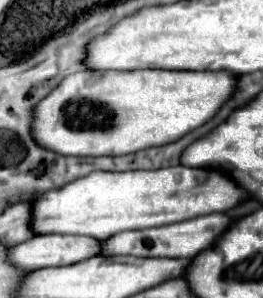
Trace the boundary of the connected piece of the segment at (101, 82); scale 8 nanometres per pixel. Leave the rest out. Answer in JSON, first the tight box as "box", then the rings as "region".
{"box":[32,71,234,157],"region":[[[80,71],[68,75],[32,109],[32,139],[58,155],[100,157],[128,155],[140,149],[172,143],[188,131],[204,125],[232,95],[234,75],[208,75],[206,71]]]}

